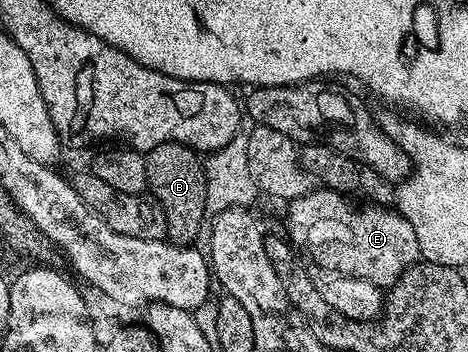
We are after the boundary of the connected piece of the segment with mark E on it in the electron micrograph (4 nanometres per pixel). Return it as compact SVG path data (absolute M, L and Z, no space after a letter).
M316 187L311 192L301 195L286 206L286 236L296 250L304 249L321 268L327 269L323 271L344 277L360 277L374 285L390 287L399 280L406 269L420 260L417 231L413 231L411 224L394 208L378 209L375 205L367 205L364 209L358 209L351 200L350 196L335 189L322 187Z

